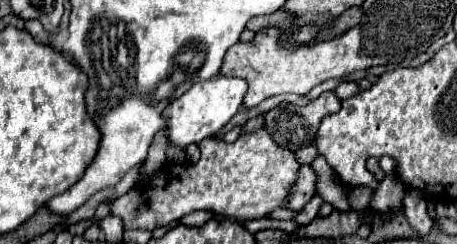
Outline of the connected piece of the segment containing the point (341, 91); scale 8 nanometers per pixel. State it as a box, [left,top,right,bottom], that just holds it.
[334,81,360,99]

